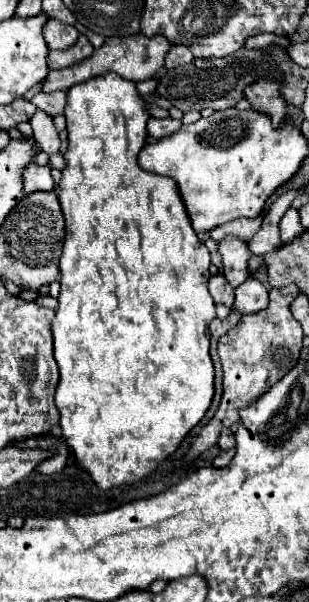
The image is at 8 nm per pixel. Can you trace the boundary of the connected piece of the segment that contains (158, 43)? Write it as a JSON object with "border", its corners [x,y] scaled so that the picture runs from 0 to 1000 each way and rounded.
{"border":[[[430,56],[430,60],[366,60],[346,63],[340,73],[301,86],[294,96],[275,96],[269,103],[204,113],[204,116],[159,116],[146,136],[139,136],[139,153],[178,153],[178,150],[217,150],[256,136],[288,133],[294,126],[320,126],[333,120],[372,120],[405,133],[430,133],[430,136],[456,136],[476,130],[495,130],[508,123],[508,116],[528,110],[534,93],[553,80],[553,70],[540,63],[528,63],[528,56],[502,56],[495,63],[469,60],[469,56]]]}

